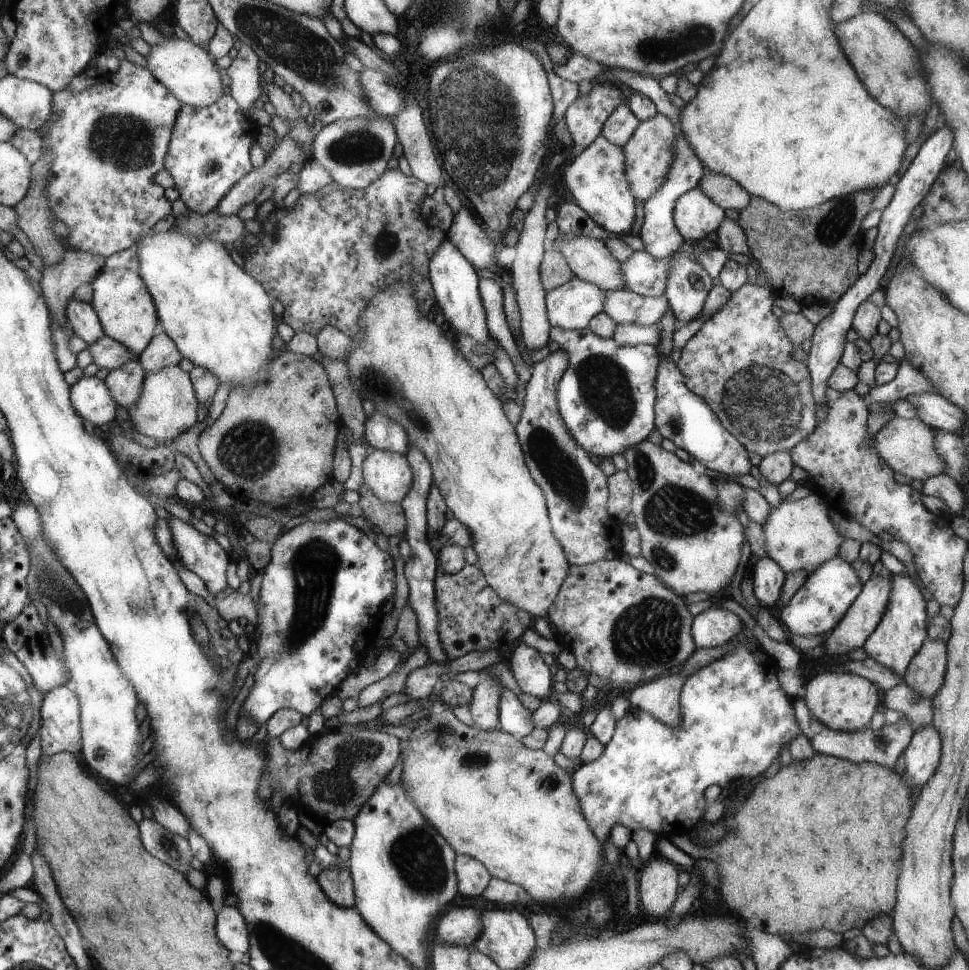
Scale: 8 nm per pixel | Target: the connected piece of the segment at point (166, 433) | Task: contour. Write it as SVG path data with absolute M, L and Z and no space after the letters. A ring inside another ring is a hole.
M183 365L166 366L158 372L148 372L144 375L140 400L127 410L128 419L125 425L134 426L140 434L160 442L176 439L189 431L198 420L199 400L194 389L193 379Z

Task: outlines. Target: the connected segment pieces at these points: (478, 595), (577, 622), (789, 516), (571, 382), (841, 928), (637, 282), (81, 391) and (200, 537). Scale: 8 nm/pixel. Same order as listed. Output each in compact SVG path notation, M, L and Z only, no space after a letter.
M465 565L456 574L436 572L435 596L438 610L438 636L446 656L456 659L471 652L482 652L497 648L510 634L522 635L533 626L534 620L528 612L502 600L488 586L484 573L476 565Z
M620 558L612 560L599 560L587 565L570 565L568 576L562 583L561 591L558 592L556 600L552 602L552 608L548 615L548 620L551 621L554 629L554 639L562 649L570 650L576 658L576 668L580 672L584 672L588 676L588 684L597 688L598 692L608 688L610 692L616 689L618 693L627 693L617 688L621 688L626 684L636 684L638 682L646 682L646 680L654 680L662 675L669 674L680 668L694 654L698 648L694 646L692 635L692 614L688 612L689 606L686 606L684 598L675 593L668 585L664 586L664 582L658 580L654 575L638 571L632 565L623 562Z
M813 489L811 494L800 500L784 500L780 506L770 509L766 518L766 526L762 528L766 538L766 554L777 561L787 574L794 574L804 570L806 576L822 568L839 556L840 546L844 542L841 532L829 516L831 505L820 497L821 493Z
M589 327L585 330L551 328L551 338L558 340L560 347L569 353L569 368L566 368L558 382L556 402L570 436L575 438L586 452L600 459L624 454L629 448L644 443L657 423L656 380L661 360L656 347L650 344L618 345L613 338L602 338L594 334Z
M816 754L812 760L792 762L780 768L780 774L760 780L736 814L724 818L726 836L712 843L708 850L698 852L698 858L706 858L718 866L718 891L730 912L747 926L781 938L784 934L802 934L804 930L818 928L840 934L852 928L861 930L866 920L890 912L896 902L896 864L900 860L904 824L910 818L912 800L910 790L895 770L880 766L871 762L852 764Z
M634 251L634 254L622 262L622 282L624 289L645 297L665 296L669 286L670 256L657 258L646 251Z
M96 375L82 377L73 388L73 404L82 420L95 427L116 420L117 405L104 384Z
M171 516L168 525L172 544L184 568L199 576L210 594L221 593L228 586L226 568L232 556L214 537L201 533L188 522Z

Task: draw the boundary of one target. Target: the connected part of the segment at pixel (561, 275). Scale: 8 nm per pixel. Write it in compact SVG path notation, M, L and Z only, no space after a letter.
M558 248L545 250L539 275L546 293L570 282L575 277L564 254Z

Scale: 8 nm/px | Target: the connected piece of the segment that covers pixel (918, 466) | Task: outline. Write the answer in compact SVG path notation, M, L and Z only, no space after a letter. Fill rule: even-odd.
M895 416L875 434L874 444L877 447L878 456L881 456L882 460L885 460L894 472L904 474L912 480L926 482L930 476L942 474L946 470L946 461L942 460L936 446L934 446L935 439L934 429L925 421L921 421L918 417L905 419Z

